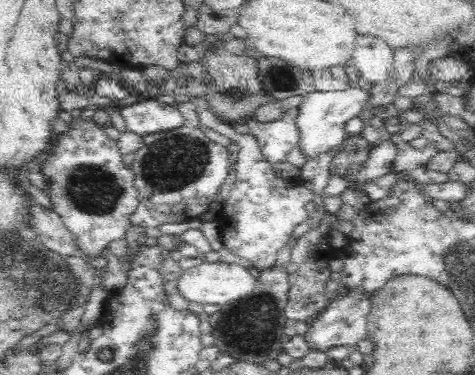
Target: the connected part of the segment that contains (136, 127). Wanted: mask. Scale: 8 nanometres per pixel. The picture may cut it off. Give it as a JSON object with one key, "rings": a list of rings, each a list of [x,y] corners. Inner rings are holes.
{"rings":[[[145,98],[142,102],[120,109],[126,131],[138,137],[178,128],[186,123],[176,108],[155,98]]]}

